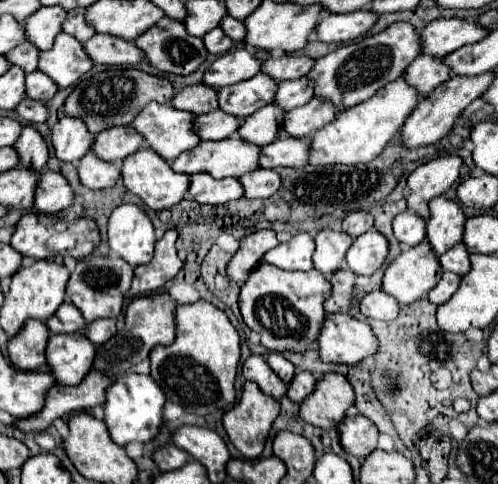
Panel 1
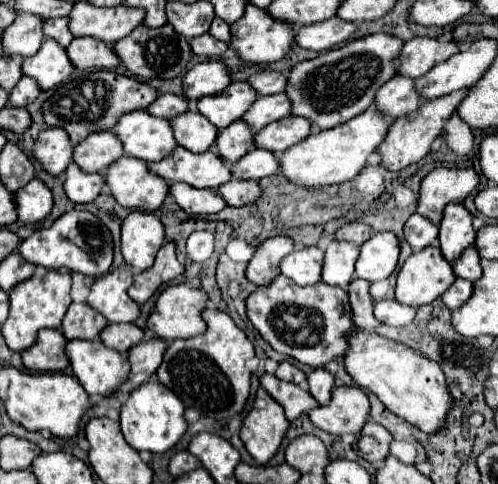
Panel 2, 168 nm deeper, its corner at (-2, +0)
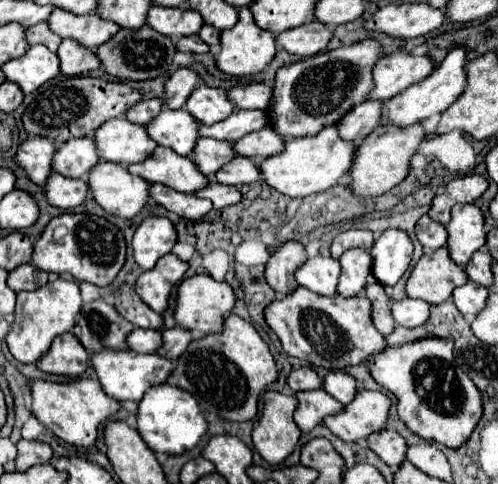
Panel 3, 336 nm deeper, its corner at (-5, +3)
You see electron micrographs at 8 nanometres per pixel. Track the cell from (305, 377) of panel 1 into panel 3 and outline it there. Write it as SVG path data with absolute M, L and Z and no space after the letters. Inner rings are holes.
M330 371L324 377L324 391L328 391L334 399L338 399L340 403L350 403L354 393L356 393L356 381L342 371Z

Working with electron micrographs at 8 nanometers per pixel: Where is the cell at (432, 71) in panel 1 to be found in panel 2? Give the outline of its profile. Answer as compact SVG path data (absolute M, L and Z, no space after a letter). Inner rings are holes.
M393 76L387 84L383 84L373 100L377 112L395 120L413 112L417 104L417 92L413 92L413 80L405 80L403 76Z

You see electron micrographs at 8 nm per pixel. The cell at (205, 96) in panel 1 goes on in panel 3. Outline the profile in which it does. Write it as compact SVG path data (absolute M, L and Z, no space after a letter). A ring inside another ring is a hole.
M146 99L146 101L136 103L136 105L126 113L126 117L128 117L132 123L148 125L148 123L152 121L152 117L156 117L164 107L166 107L166 105L164 105L162 99Z

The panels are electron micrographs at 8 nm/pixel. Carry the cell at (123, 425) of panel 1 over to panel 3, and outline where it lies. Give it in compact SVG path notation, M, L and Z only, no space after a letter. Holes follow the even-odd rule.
M170 383L154 385L144 393L142 401L138 403L136 419L138 419L136 431L140 433L142 441L152 451L156 451L156 453L162 451L162 453L168 453L168 455L178 455L178 453L182 453L186 449L196 447L200 437L208 429L206 419L204 419L204 415L200 411L196 399L188 391L184 391L180 387L174 387Z

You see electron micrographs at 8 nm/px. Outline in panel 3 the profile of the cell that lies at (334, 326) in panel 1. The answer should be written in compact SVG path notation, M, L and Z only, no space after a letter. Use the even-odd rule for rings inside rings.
M420 339L414 343L406 343L404 347L386 347L380 353L368 357L368 371L376 383L388 389L398 399L398 415L406 423L406 427L426 441L436 441L446 447L460 447L468 441L470 433L474 431L476 423L482 417L482 401L480 391L470 381L470 377L456 365L452 353L452 339Z

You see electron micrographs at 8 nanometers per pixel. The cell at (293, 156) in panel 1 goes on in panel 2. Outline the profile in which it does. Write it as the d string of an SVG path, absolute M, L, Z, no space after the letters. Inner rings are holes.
M253 148L247 152L239 162L231 164L233 178L239 180L261 180L265 176L277 174L277 156L273 152L265 152L259 148Z

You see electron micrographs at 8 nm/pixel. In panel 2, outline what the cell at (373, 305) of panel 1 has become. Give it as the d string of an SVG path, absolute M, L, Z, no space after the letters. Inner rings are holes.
M381 300L375 304L375 316L389 326L407 326L415 318L415 308L397 300Z

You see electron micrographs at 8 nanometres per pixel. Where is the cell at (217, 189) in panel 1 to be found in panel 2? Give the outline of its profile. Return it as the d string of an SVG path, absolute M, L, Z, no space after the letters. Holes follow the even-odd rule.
M169 184L169 194L173 196L175 204L187 212L187 214L213 214L221 212L227 204L217 196L215 190L199 190L199 188L189 188L187 184Z

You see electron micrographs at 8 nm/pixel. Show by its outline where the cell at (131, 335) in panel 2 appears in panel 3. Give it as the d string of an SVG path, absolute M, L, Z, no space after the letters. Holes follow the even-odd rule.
M136 327L128 335L128 347L136 353L154 353L162 345L162 333L154 329Z

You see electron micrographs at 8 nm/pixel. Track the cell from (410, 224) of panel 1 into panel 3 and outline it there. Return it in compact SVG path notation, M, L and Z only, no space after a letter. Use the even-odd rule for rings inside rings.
M422 215L416 223L416 237L424 247L424 253L432 253L446 245L448 233L446 227L438 221L432 221L428 215Z

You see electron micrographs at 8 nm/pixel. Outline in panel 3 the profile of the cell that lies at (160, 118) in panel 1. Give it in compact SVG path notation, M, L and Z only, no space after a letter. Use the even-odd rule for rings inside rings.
M114 117L110 121L106 121L94 135L94 141L98 145L100 151L100 159L104 161L114 161L120 165L130 165L134 161L144 161L144 157L148 157L148 153L152 153L152 149L156 149L156 141L152 141L152 137L148 137L146 125L136 125L132 121L128 121L126 117Z

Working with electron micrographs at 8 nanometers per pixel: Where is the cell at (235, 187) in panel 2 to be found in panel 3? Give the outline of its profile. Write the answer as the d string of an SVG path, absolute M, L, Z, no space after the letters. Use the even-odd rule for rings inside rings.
M210 183L208 187L196 191L196 195L210 199L216 209L230 207L230 205L236 205L242 201L238 187L228 187L228 185L220 185L220 183Z

